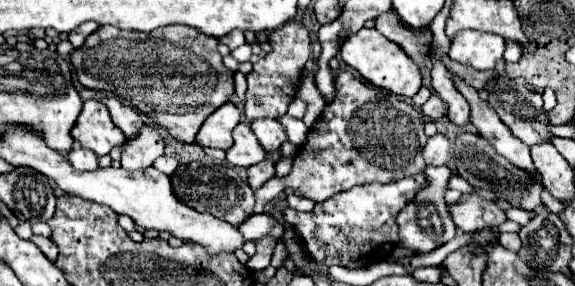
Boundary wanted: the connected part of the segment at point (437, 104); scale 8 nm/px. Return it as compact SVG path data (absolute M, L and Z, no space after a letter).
M431 95L429 101L421 107L423 115L429 117L429 119L441 119L447 115L447 109L445 109L445 103L437 97L437 95Z

